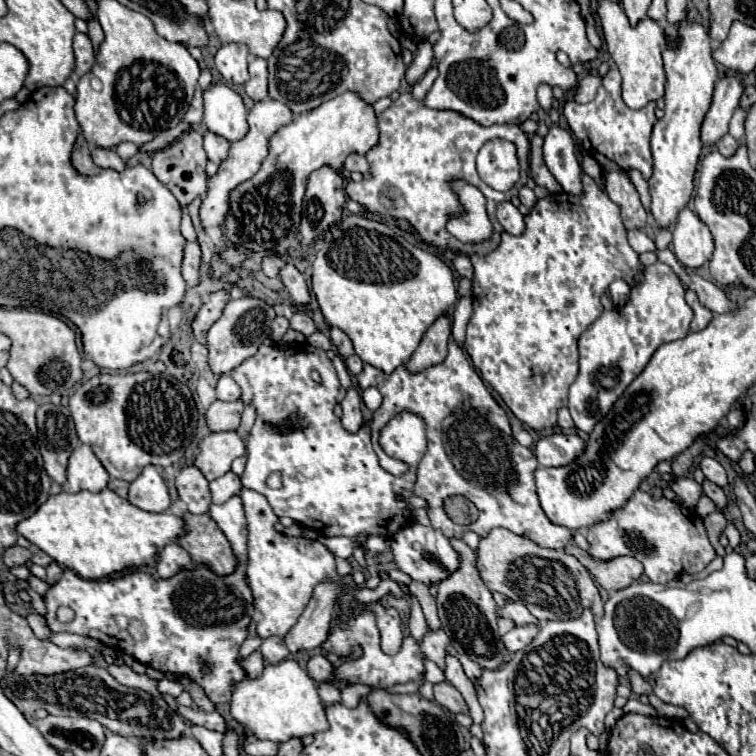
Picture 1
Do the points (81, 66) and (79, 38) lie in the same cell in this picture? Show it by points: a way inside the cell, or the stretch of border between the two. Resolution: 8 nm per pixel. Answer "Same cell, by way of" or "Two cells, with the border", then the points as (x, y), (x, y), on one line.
Same cell, by way of (79, 64), (89, 51)

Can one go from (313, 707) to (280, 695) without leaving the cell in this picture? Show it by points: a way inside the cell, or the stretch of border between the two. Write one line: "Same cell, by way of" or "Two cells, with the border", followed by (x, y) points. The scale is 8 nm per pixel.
Same cell, by way of (297, 707)

